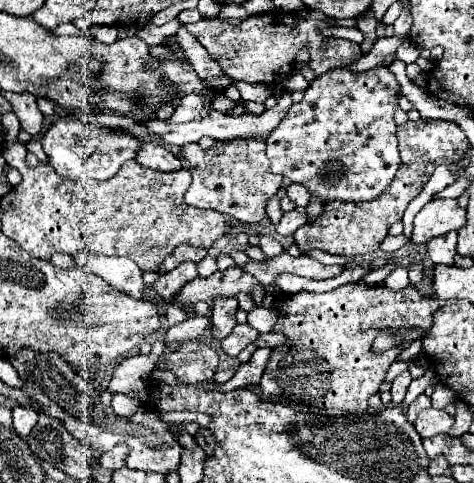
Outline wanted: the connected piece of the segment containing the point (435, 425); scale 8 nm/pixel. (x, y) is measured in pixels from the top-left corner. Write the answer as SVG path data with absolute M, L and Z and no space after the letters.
M425 409L415 419L415 429L421 437L433 437L439 433L447 433L453 425L453 417L443 409Z

